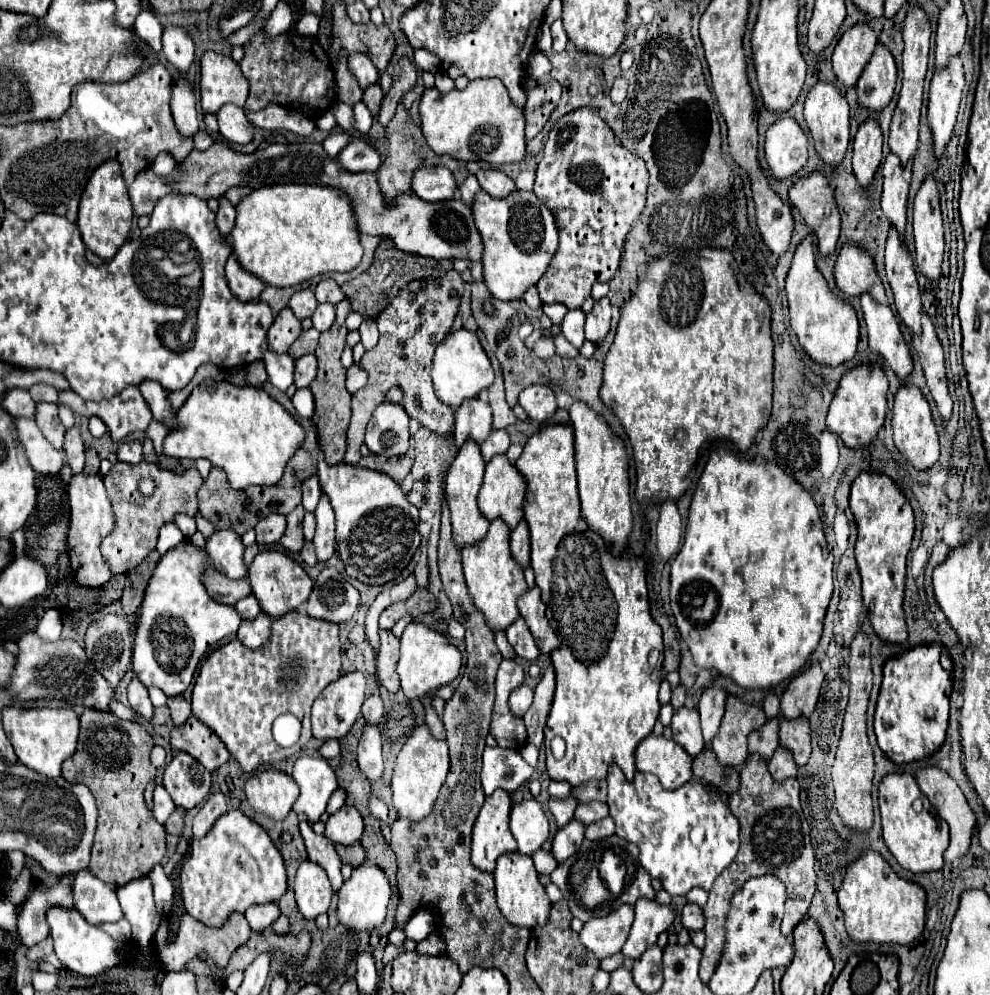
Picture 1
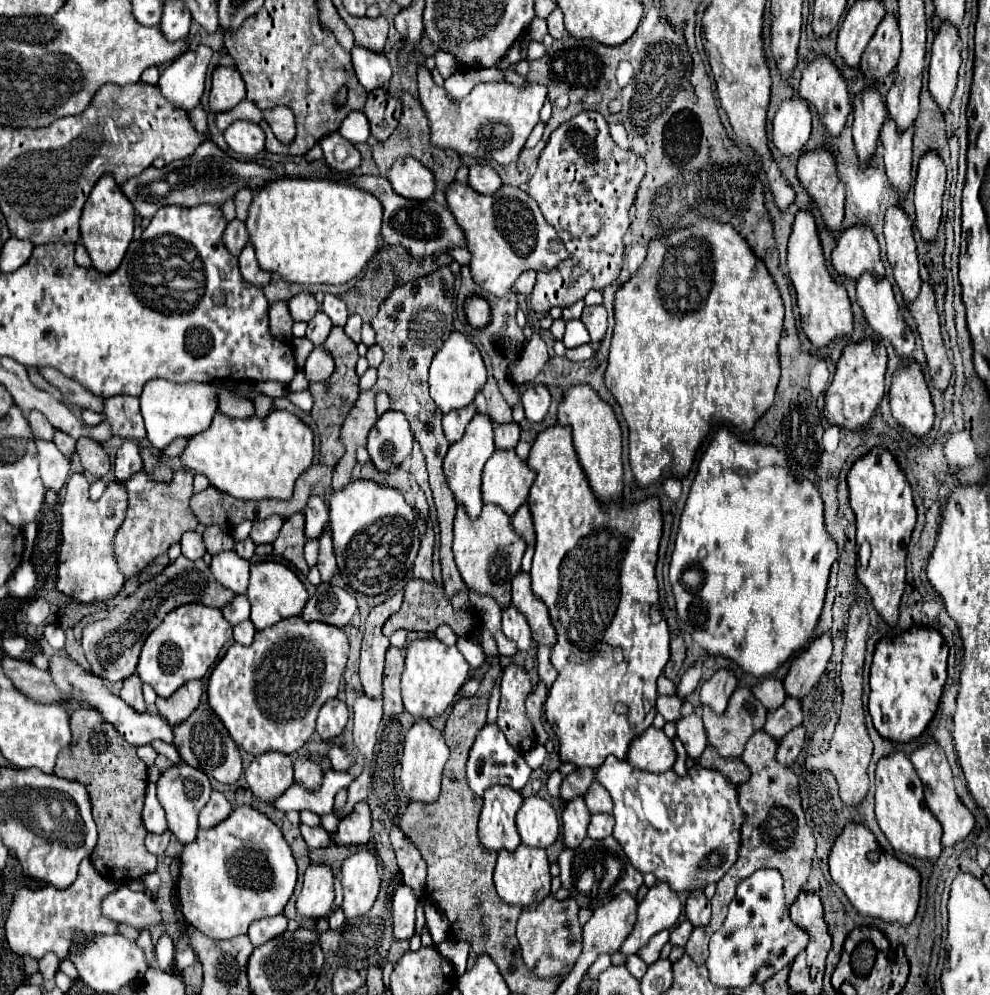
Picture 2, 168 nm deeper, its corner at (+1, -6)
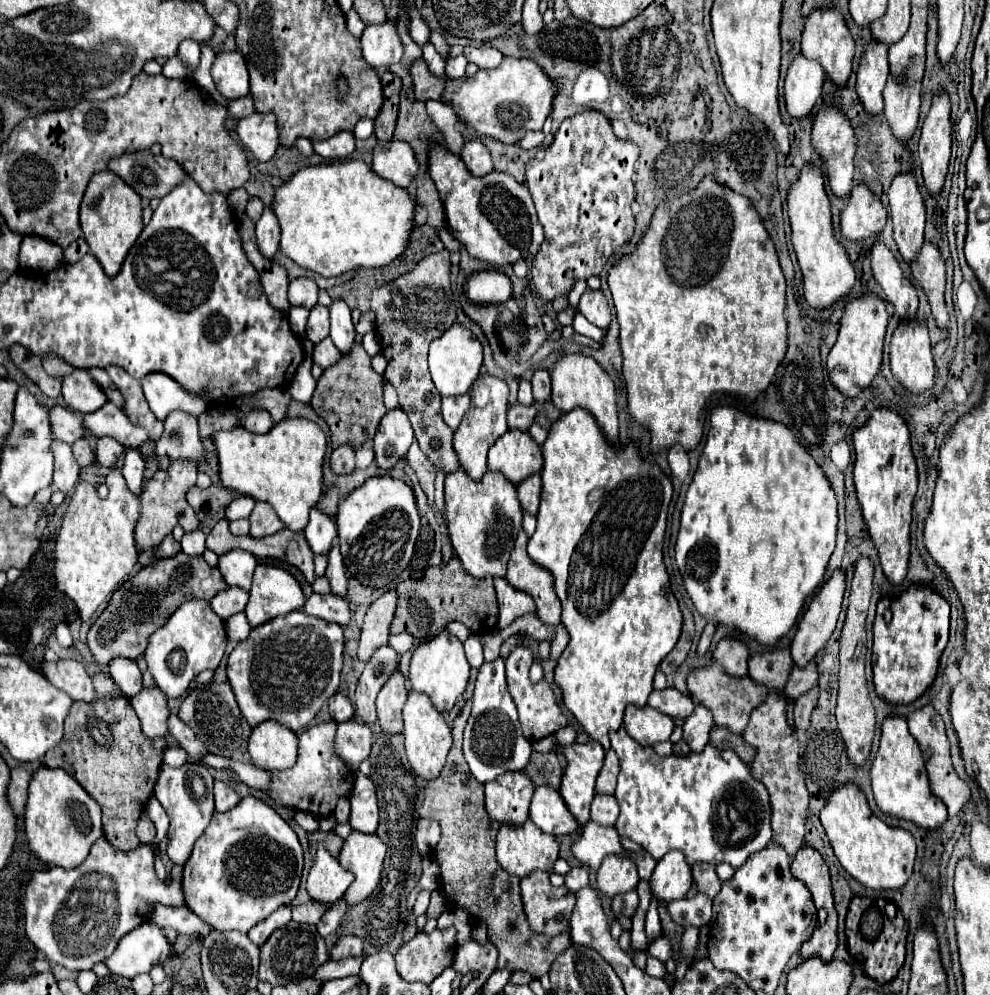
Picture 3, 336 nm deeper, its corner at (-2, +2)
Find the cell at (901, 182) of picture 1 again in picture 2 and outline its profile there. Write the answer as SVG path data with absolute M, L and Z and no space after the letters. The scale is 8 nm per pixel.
M886 117L880 129L880 141L884 145L884 165L886 175L896 187L896 191L906 197L910 189L910 169L912 169L912 129L898 133L894 119Z

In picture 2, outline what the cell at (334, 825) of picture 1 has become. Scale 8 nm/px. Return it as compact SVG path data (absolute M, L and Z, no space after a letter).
M360 801L360 803L356 803L354 811L340 821L334 843L338 843L338 845L366 845L370 841L370 829L372 829L370 807L366 801Z

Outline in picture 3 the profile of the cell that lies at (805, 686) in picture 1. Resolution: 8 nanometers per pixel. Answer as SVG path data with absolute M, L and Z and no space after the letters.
M843 571L835 573L831 579L827 579L827 583L823 583L823 587L819 589L819 593L813 597L807 613L803 615L799 627L797 627L797 633L795 633L795 639L791 643L791 657L793 657L793 663L797 667L807 667L809 661L815 659L815 655L827 645L827 641L831 639L833 631L835 631L835 623L837 623L837 617L839 617L839 611L841 611L841 603L843 603L843 591L845 591L845 577L843 577Z

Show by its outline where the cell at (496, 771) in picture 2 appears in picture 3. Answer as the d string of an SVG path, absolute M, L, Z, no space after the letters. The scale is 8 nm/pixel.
M499 657L493 663L483 663L475 683L471 717L467 721L465 737L463 737L463 755L471 769L471 775L479 783L487 783L507 771L523 771L531 759L531 753L533 747L529 741L525 741L521 733L517 709L513 705L513 699L505 683L503 659Z

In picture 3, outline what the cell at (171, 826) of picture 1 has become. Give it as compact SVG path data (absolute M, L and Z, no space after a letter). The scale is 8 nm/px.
M143 813L141 819L139 819L139 825L137 825L137 837L143 841L143 843L151 843L155 839L155 827L153 827L153 821Z

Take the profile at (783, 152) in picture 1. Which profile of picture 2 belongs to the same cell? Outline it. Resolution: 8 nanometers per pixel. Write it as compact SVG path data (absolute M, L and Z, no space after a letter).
M800 95L784 99L774 117L774 145L782 155L800 153L810 137L812 111Z

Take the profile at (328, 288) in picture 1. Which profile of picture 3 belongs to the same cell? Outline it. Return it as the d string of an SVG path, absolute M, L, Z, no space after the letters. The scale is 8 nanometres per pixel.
M335 299L329 307L331 313L331 339L341 353L347 353L355 341L355 327L351 323L351 309L343 299Z

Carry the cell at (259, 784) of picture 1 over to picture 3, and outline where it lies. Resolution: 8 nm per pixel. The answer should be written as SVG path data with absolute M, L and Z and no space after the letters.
M277 721L261 723L249 737L249 755L263 771L285 771L297 759L297 735Z

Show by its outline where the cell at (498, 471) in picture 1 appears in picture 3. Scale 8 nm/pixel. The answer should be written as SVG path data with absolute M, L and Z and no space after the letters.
M507 431L489 449L489 471L501 473L513 485L543 469L541 447L525 431Z

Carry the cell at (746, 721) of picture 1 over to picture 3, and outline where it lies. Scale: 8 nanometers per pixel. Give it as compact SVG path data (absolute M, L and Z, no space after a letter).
M715 663L703 665L703 667L695 669L695 671L691 671L689 677L687 677L687 685L689 685L691 695L697 697L699 703L713 713L715 725L717 727L727 727L735 735L743 735L751 711L755 707L759 707L767 699L765 689L761 689L759 685L753 685L753 681L749 677L733 679Z

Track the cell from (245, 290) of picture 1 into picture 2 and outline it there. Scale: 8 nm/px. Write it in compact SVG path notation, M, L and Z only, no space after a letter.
M250 243L240 253L240 271L242 271L244 281L248 281L248 283L254 283L254 285L264 287L270 281L270 273L266 273L264 269L260 269L260 265L256 261L254 245L250 245Z

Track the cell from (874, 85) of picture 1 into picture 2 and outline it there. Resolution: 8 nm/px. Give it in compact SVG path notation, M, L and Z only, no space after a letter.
M886 13L884 21L878 25L870 45L862 53L860 71L870 75L874 83L880 83L884 75L890 75L900 57L900 29L898 19L892 13Z

